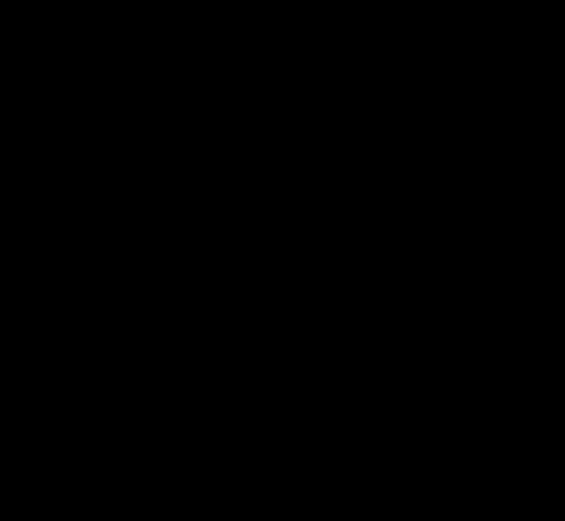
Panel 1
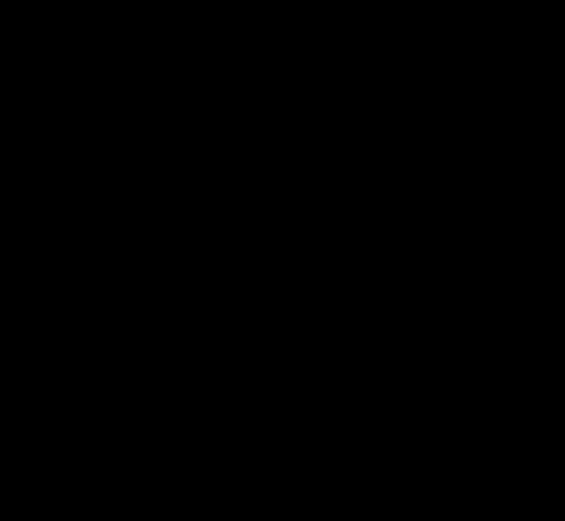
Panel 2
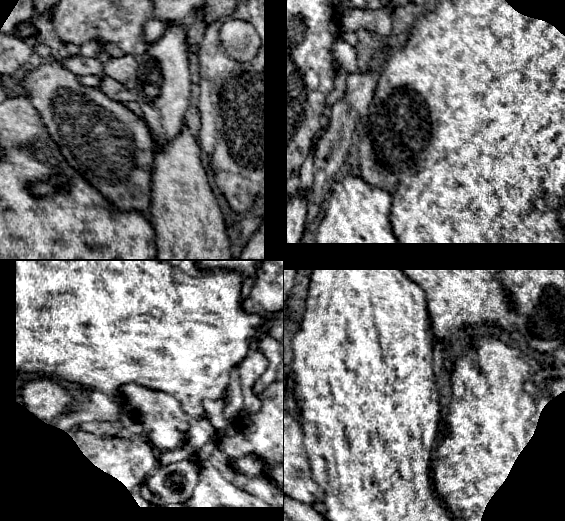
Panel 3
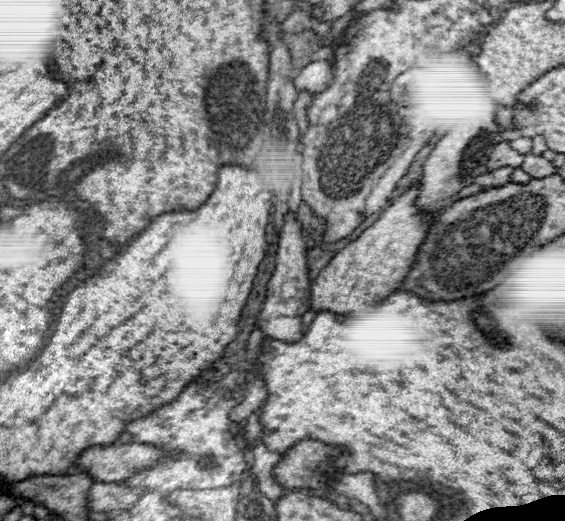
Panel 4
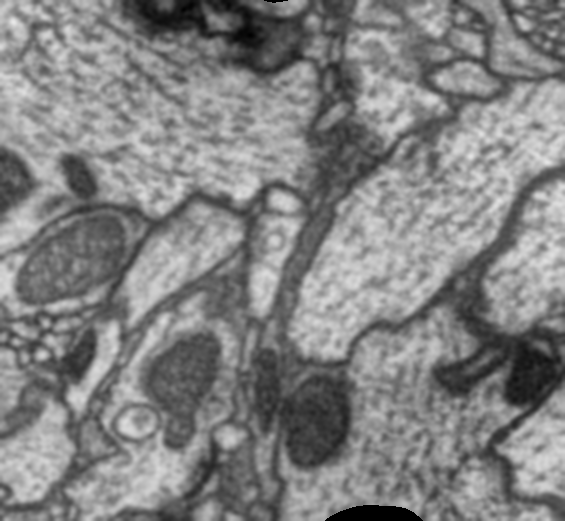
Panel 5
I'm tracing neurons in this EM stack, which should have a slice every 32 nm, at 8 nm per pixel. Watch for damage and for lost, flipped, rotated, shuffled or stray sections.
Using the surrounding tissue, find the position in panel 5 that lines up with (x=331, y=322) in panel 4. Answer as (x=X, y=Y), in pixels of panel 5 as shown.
(x=232, y=196)

